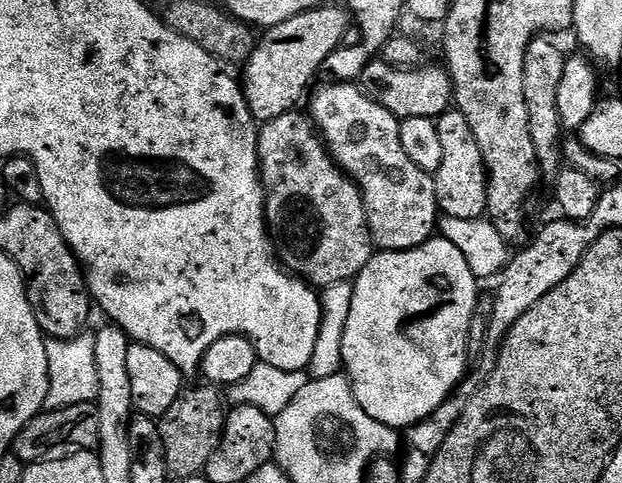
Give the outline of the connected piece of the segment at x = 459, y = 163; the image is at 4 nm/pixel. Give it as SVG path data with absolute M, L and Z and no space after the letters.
M449 111L438 118L436 127L443 150L442 165L434 174L439 212L456 219L483 218L488 212L488 168L474 139L474 131L470 131L470 123L466 123L460 112Z

